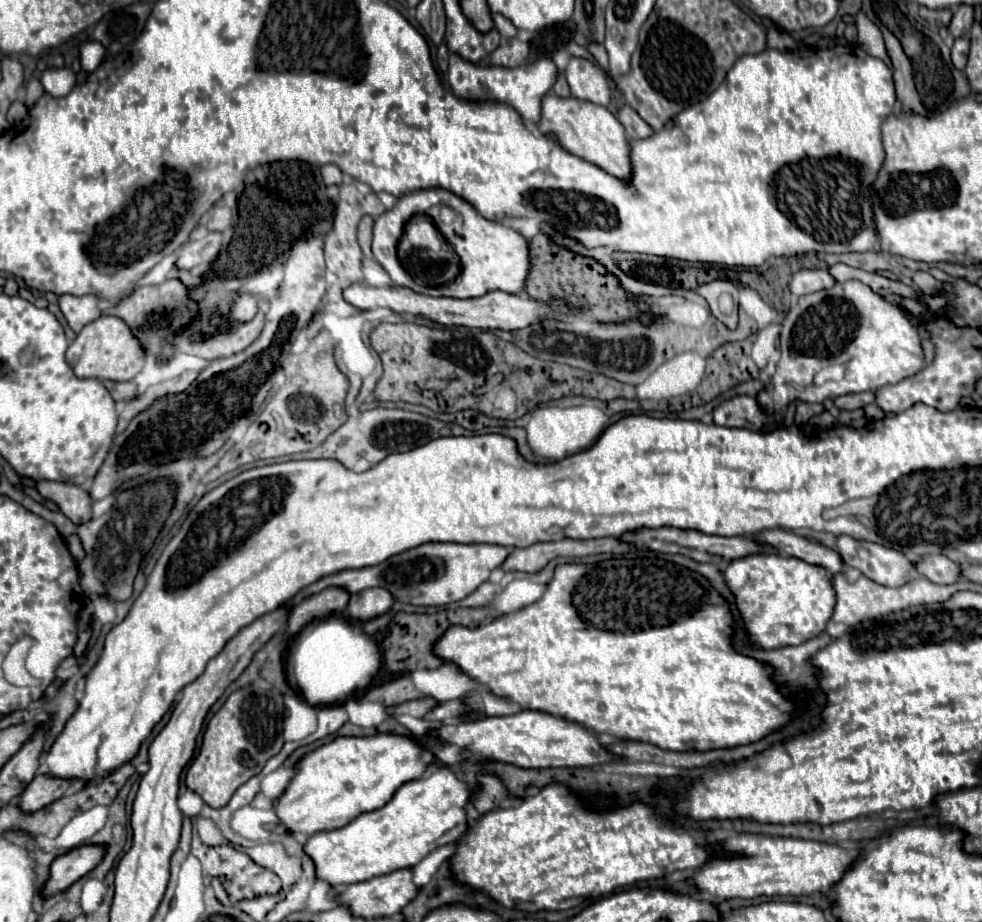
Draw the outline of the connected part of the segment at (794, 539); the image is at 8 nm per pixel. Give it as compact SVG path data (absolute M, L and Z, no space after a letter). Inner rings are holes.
M781 528L765 530L759 536L755 536L755 540L769 546L769 548L773 548L781 556L799 558L799 560L803 560L807 564L821 566L831 574L839 574L845 568L843 558L835 548L811 542L807 538L795 536L793 532L787 532L787 530L781 530Z

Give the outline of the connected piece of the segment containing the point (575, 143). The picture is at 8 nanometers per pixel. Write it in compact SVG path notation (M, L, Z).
M547 94L543 98L543 112L539 132L559 140L559 146L573 156L579 156L607 174L629 182L631 180L631 148L623 124L605 108L577 98L557 98Z

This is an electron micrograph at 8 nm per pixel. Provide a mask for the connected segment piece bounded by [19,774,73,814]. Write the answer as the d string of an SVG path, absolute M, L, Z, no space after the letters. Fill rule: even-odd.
M45 774L35 776L35 778L27 784L27 788L23 790L23 794L21 794L21 800L19 800L21 812L33 814L33 812L49 806L51 802L59 800L71 784L73 784L73 782L69 782L69 780L51 778L51 776L45 776Z

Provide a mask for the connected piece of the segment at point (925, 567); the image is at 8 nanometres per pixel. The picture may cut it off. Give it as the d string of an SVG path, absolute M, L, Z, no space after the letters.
M943 554L927 556L919 562L915 562L915 568L919 568L919 572L923 576L927 576L931 582L937 582L937 584L953 584L955 580L961 578L959 564L951 562Z

